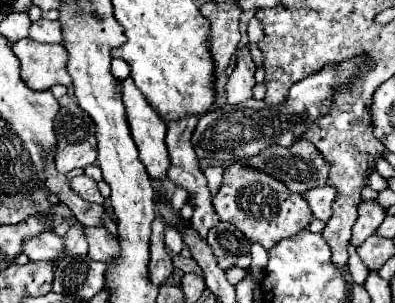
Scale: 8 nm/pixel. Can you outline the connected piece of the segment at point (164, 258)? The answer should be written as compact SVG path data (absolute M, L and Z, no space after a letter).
M156 217L152 223L152 241L150 241L150 281L154 285L162 285L174 271L172 259L168 255L168 249L164 245L164 227L166 223Z

